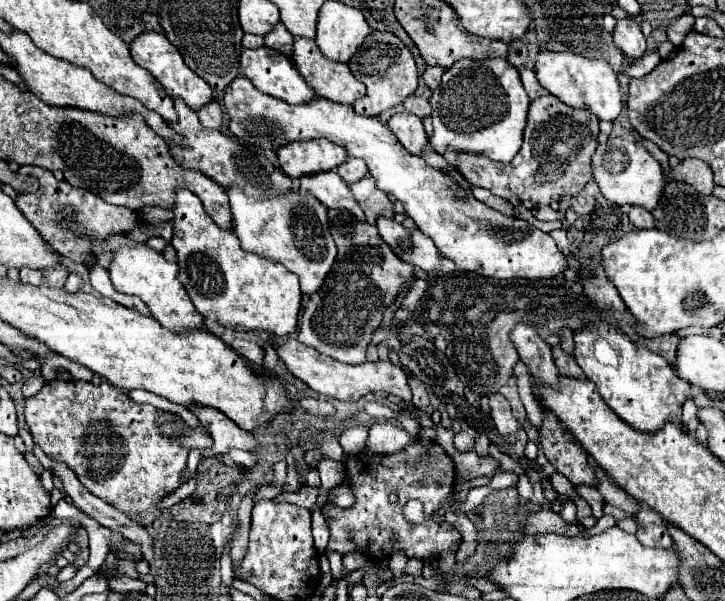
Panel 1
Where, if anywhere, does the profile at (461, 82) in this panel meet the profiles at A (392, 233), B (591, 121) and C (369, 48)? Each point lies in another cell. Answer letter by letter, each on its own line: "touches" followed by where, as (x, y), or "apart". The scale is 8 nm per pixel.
A: apart
B: touches (515, 154)
C: apart

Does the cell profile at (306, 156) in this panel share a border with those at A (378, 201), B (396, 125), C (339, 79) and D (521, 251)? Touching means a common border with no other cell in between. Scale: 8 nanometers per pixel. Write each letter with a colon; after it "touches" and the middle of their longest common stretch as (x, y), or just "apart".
A: apart
B: apart
C: apart
D: touches (318, 138)

